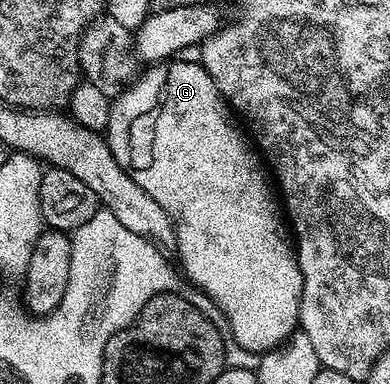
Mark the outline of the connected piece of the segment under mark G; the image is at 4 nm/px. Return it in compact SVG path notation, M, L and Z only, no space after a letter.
M184 60L157 62L149 65L145 69L148 71L145 72L144 70L134 82L127 85L114 98L114 101L111 103L112 111L108 117L106 141L110 152L114 156L114 160L118 160L118 164L128 173L130 180L134 180L134 184L138 184L138 188L142 188L142 192L146 192L146 196L150 196L155 202L162 204L165 212L172 217L172 226L176 229L174 253L180 257L180 266L184 269L185 276L224 313L224 318L228 321L227 333L230 337L242 348L246 348L255 354L263 355L269 350L283 347L284 343L293 334L297 333L300 325L302 272L296 259L296 248L293 239L290 237L290 230L286 225L286 218L282 213L281 203L274 193L273 183L270 181L269 175L262 165L261 155L254 149L253 143L246 137L245 131L239 125L236 127L232 123L233 115L231 113L228 113L229 115L224 114L226 106L220 97L220 90L214 84L211 76L205 72L204 67L200 65L199 61L180 61Z

